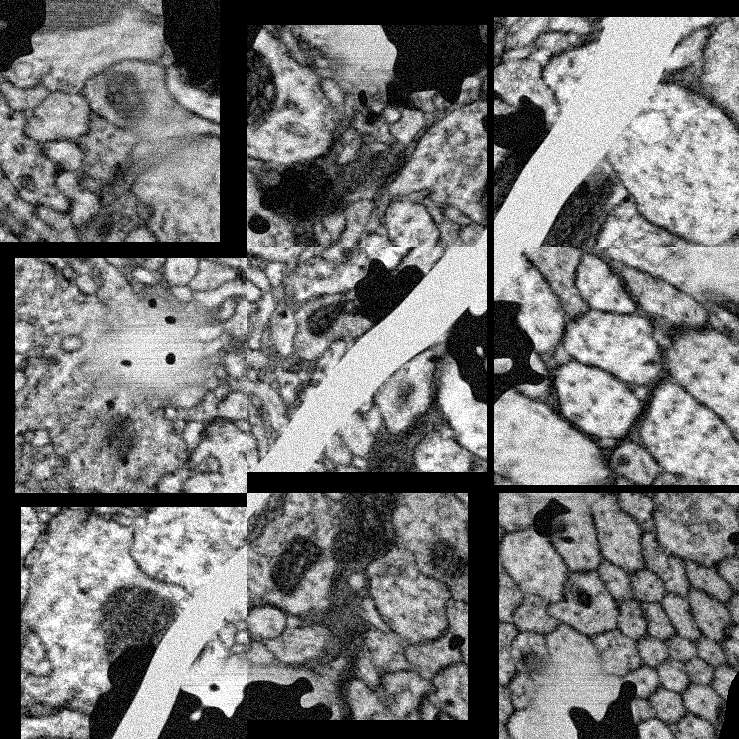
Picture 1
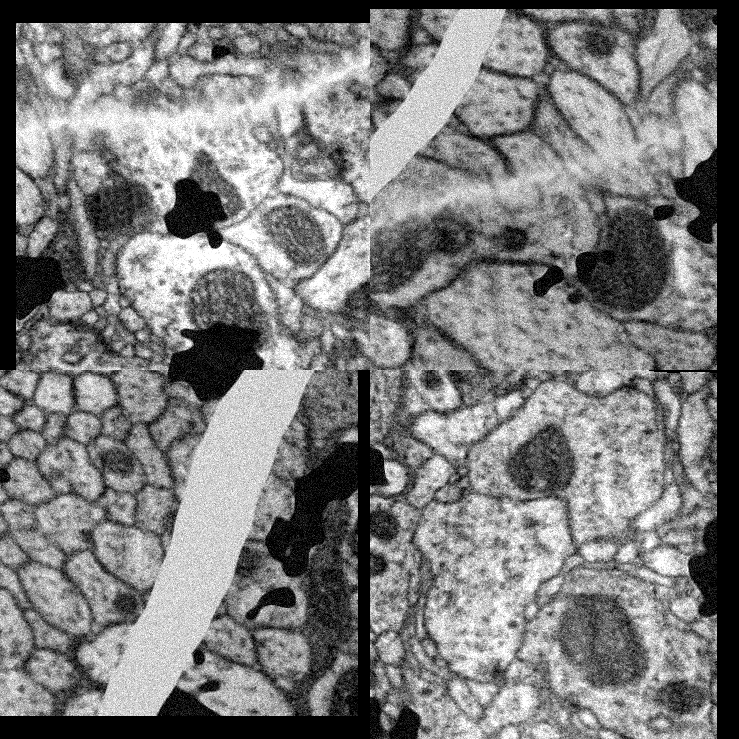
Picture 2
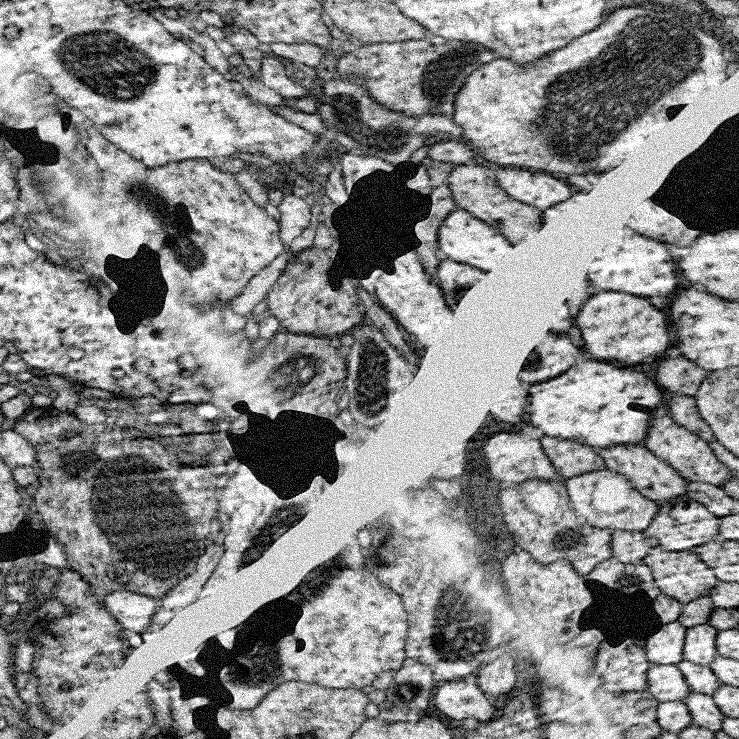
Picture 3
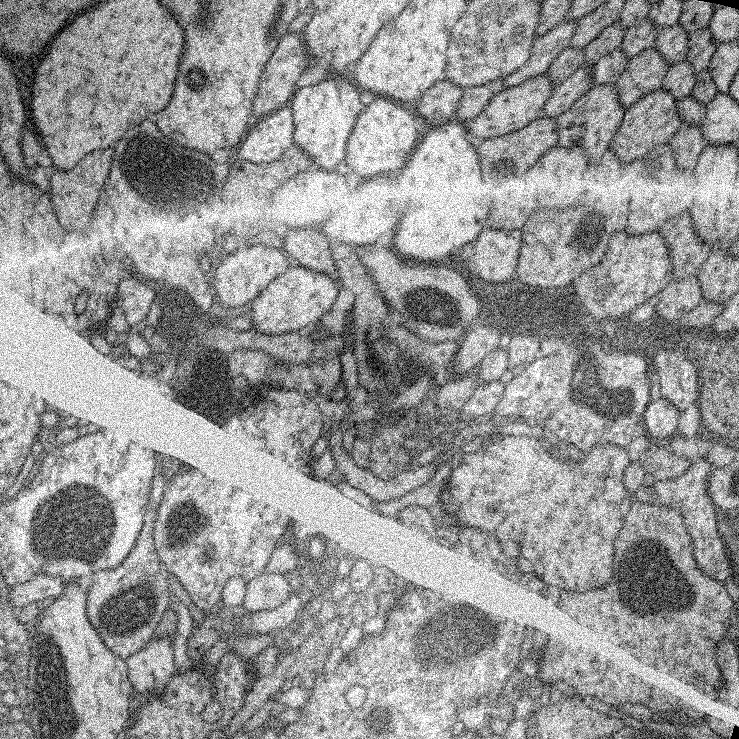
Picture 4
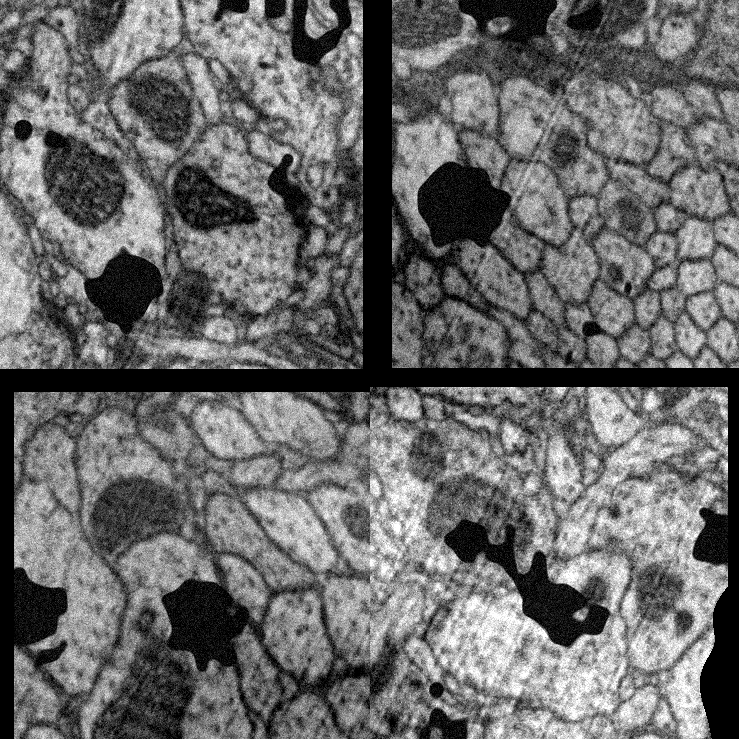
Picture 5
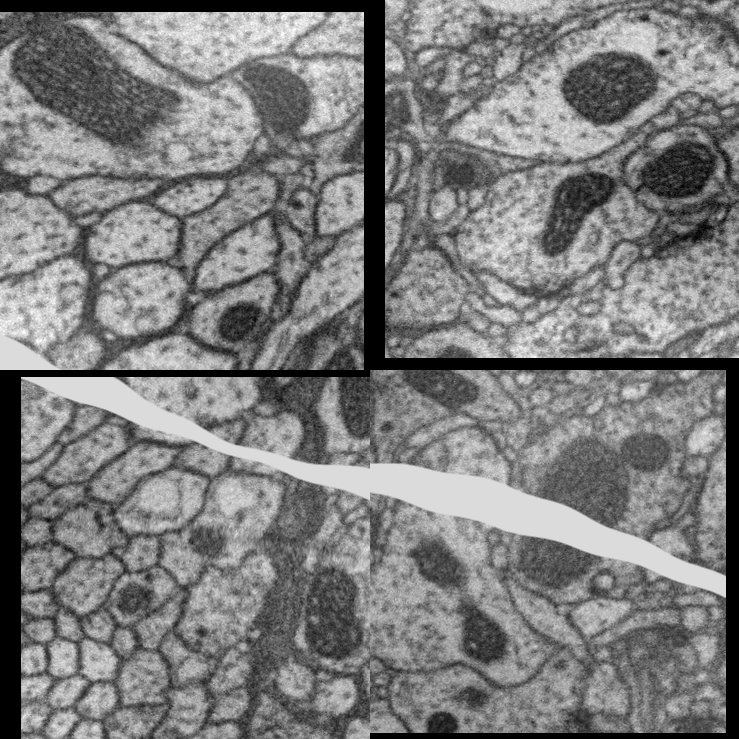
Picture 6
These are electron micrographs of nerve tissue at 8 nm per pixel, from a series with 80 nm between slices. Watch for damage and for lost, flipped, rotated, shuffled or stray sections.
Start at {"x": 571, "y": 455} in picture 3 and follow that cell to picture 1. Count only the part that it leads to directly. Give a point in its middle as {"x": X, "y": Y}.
{"x": 509, "y": 509}

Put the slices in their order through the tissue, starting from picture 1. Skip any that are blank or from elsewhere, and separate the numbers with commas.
1, 4, 2, 5, 6, 3

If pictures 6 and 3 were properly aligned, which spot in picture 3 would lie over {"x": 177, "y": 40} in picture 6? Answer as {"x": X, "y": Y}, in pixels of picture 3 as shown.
{"x": 548, "y": 29}

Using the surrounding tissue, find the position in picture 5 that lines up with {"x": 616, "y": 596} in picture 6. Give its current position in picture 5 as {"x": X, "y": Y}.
{"x": 543, "y": 465}

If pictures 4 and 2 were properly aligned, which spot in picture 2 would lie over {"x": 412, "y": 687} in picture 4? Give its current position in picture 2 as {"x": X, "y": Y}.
{"x": 651, "y": 670}

